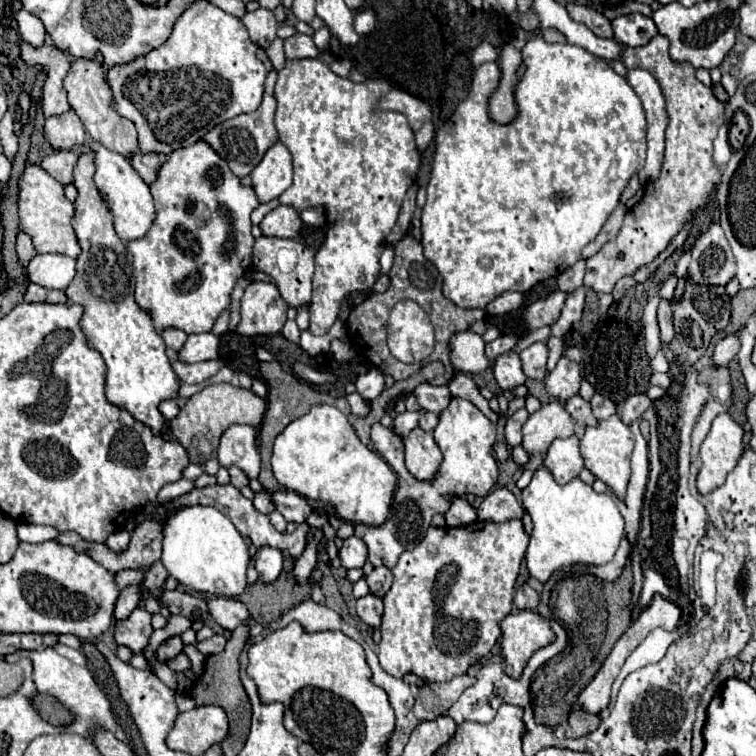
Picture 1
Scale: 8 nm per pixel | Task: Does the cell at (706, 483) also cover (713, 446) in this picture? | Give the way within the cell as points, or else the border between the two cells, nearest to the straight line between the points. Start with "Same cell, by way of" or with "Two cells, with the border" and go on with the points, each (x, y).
Same cell, by way of (713, 478)

